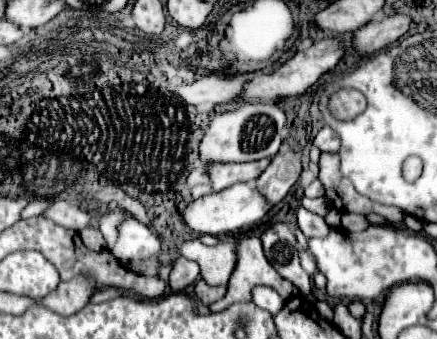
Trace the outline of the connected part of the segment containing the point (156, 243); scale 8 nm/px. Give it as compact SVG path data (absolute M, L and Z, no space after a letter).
M128 218L120 224L118 242L110 248L110 252L120 260L146 260L160 252L160 238L152 234L142 222L136 218Z

